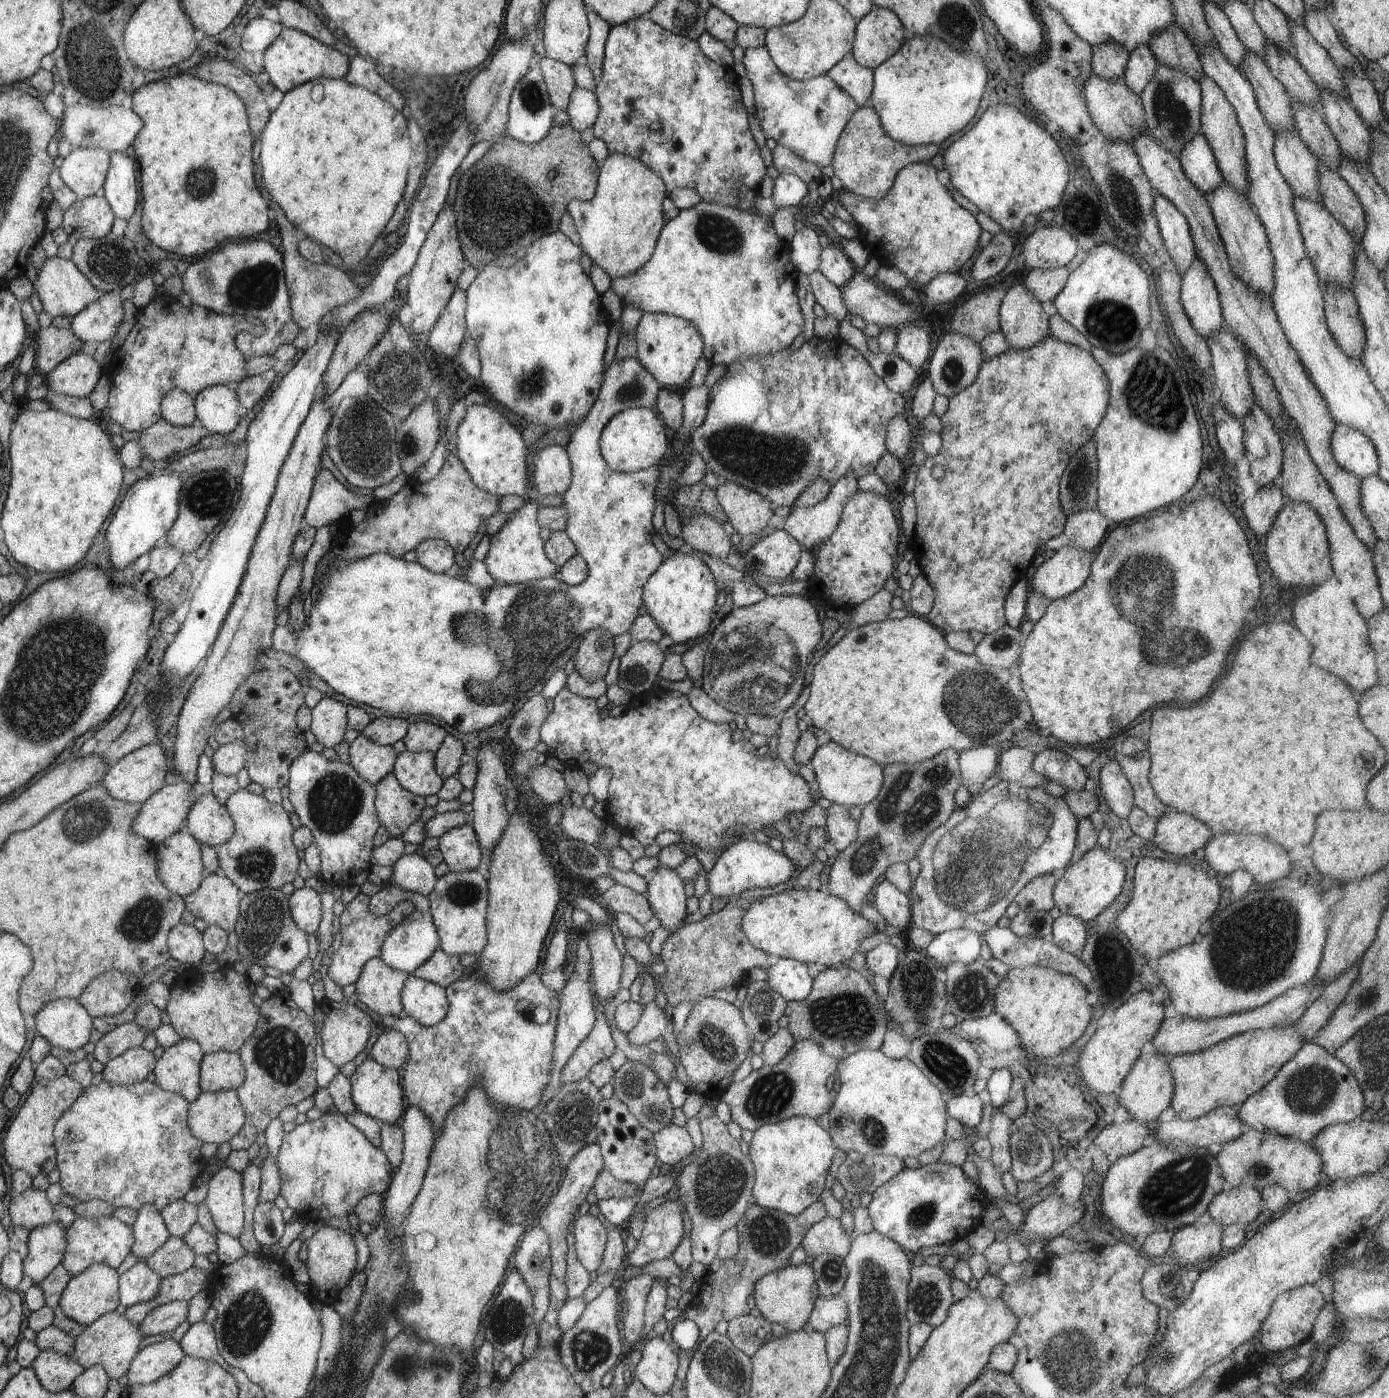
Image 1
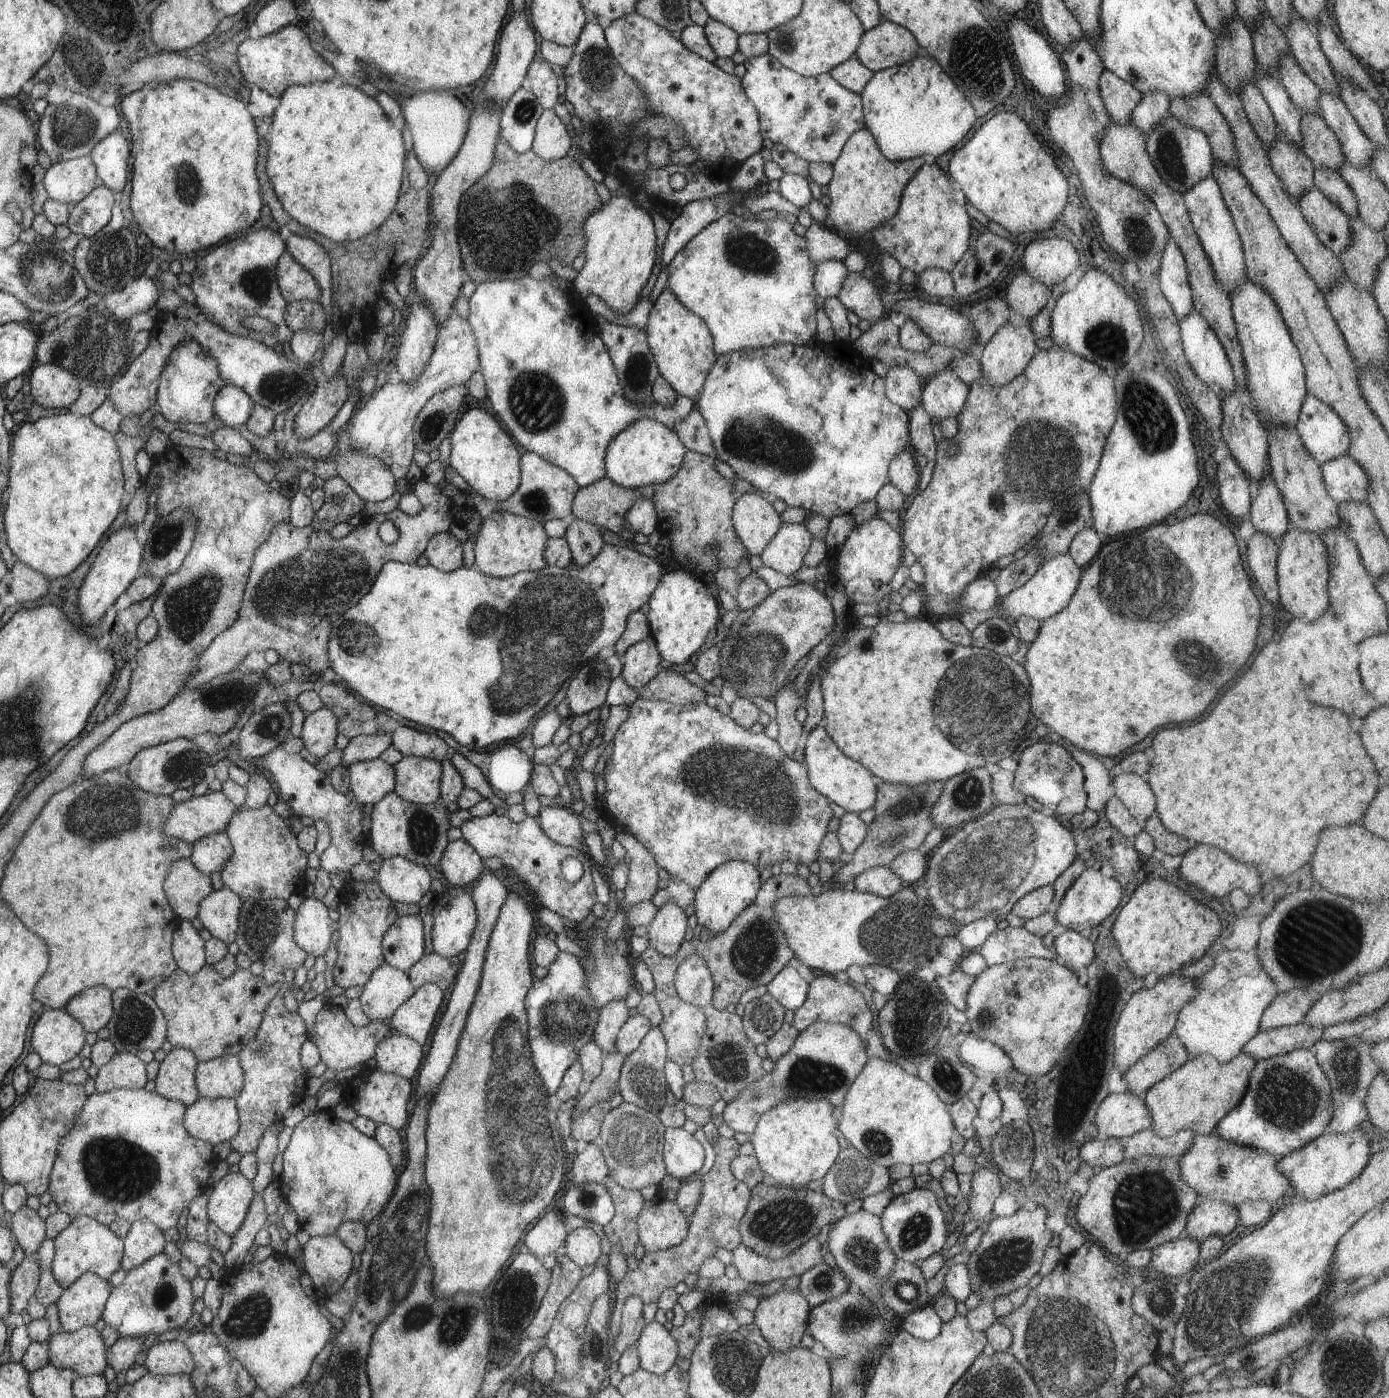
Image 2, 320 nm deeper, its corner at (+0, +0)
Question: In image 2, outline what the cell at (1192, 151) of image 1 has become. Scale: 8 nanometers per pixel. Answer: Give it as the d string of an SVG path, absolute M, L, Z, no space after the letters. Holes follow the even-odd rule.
M1206 176L1204 180L1196 182L1190 190L1186 190L1182 196L1198 240L1200 240L1206 256L1210 258L1210 265L1217 284L1228 294L1232 294L1241 281L1247 280L1247 273L1241 239L1238 230L1234 227L1231 213L1226 207L1216 178Z

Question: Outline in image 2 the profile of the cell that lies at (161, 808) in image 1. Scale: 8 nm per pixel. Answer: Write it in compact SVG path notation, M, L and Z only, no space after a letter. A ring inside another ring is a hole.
M222 791L204 796L192 796L190 800L175 804L165 825L165 833L186 843L196 843L202 838L225 833L237 808Z

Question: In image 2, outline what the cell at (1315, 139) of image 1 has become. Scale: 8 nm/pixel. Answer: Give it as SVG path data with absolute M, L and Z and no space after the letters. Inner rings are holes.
M1315 168L1313 184L1320 192L1332 200L1348 218L1356 218L1358 204L1354 192L1334 168Z

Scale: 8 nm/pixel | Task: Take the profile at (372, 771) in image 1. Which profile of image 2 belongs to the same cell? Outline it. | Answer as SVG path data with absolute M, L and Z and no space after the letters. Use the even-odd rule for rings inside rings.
M380 758L352 764L348 767L348 772L351 796L354 796L361 804L376 805L390 793L396 792L396 770Z

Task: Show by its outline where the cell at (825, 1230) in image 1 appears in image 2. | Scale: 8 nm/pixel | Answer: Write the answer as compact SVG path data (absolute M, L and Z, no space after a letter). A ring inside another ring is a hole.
M813 1237L800 1249L777 1260L762 1257L744 1245L740 1245L733 1251L732 1265L736 1267L744 1281L756 1285L778 1280L787 1281L793 1276L802 1276L804 1272L811 1270L818 1262L823 1261L821 1245L817 1238Z

